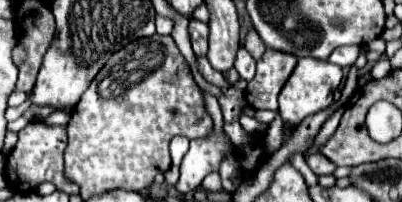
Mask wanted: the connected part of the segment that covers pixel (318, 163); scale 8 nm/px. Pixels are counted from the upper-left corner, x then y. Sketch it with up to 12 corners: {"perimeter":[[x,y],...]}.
{"perimeter":[[324,154],[306,156],[314,174],[332,174],[336,164],[324,158]]}

